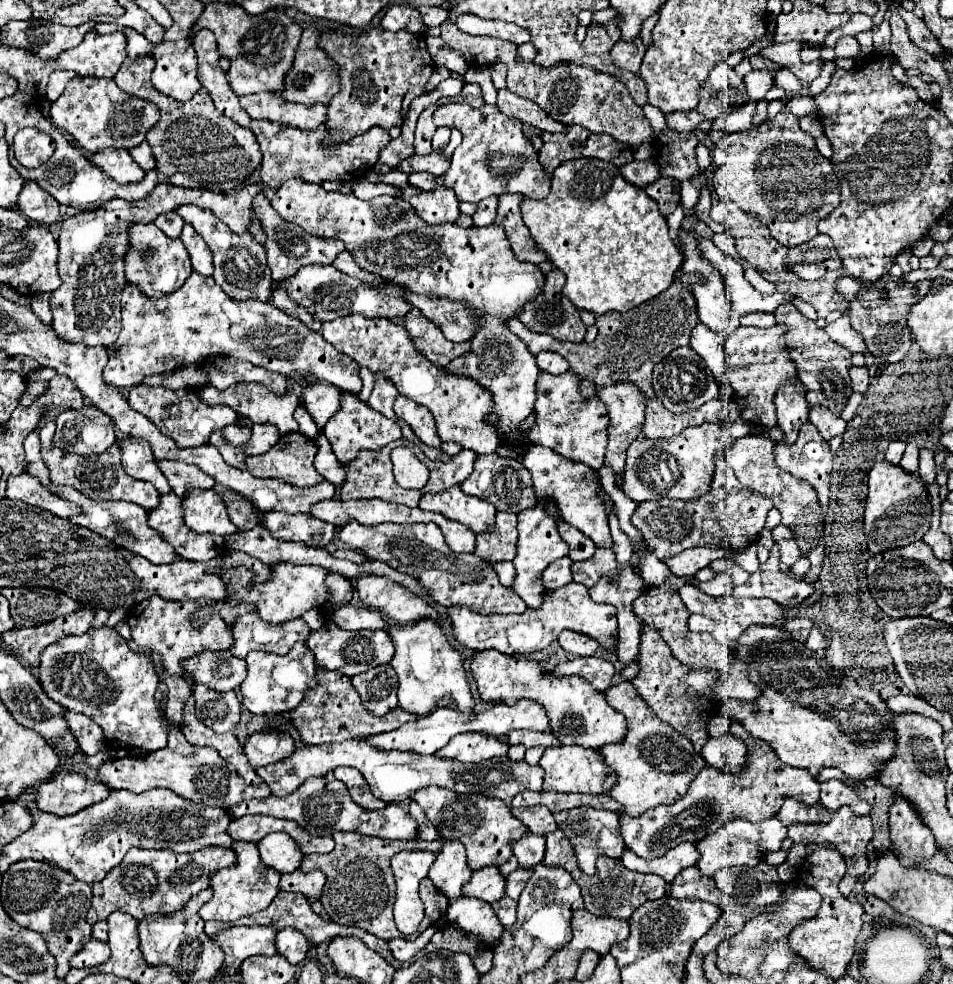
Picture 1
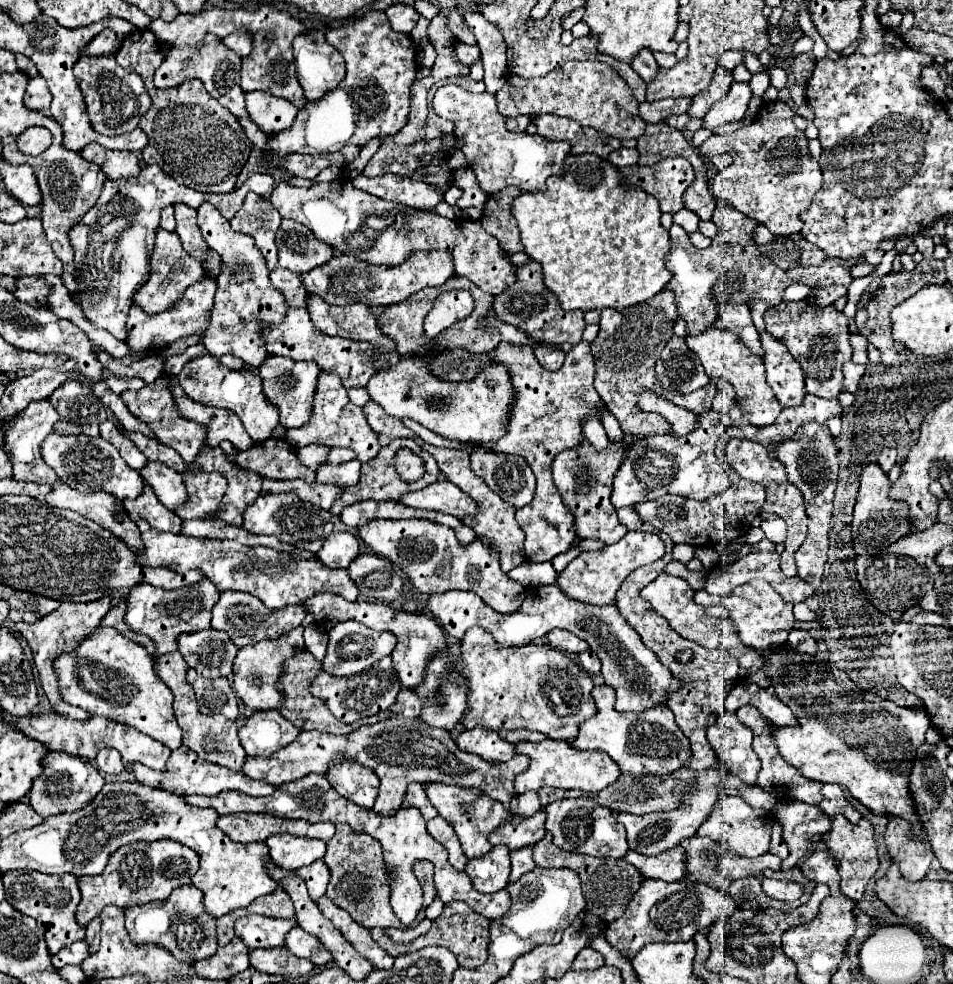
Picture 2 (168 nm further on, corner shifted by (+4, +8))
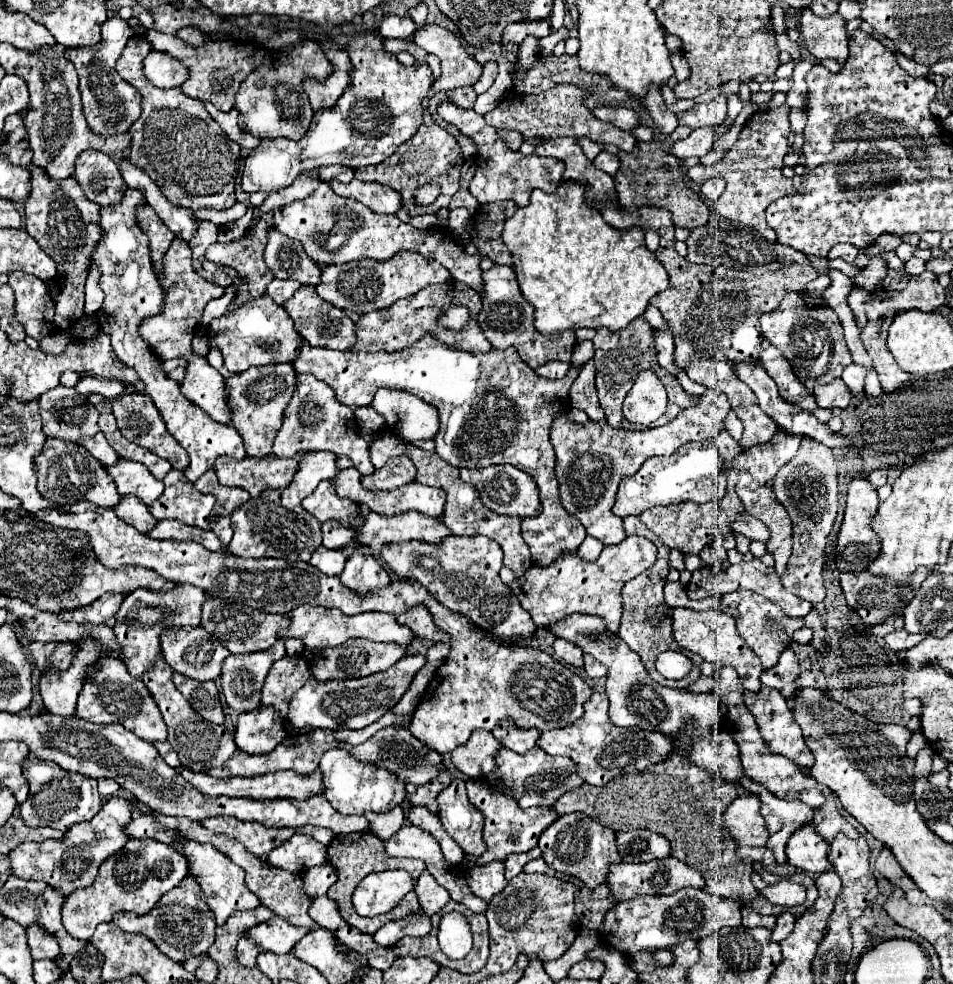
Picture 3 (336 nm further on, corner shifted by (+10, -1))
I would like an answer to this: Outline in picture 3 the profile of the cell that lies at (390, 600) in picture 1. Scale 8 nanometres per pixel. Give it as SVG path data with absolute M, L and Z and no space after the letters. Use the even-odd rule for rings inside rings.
M356 552L346 560L340 580L344 586L358 594L366 594L370 590L390 584L390 576L382 568L382 564L374 556L362 552Z

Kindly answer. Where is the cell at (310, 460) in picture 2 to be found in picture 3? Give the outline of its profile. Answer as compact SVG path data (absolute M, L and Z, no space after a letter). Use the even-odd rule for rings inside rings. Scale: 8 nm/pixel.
M310 452L302 470L296 472L292 482L286 488L266 490L256 498L250 498L232 514L232 542L228 552L242 558L286 558L290 562L308 562L312 552L322 544L320 522L302 508L302 500L312 494L312 490L322 482L338 474L336 456L330 452Z

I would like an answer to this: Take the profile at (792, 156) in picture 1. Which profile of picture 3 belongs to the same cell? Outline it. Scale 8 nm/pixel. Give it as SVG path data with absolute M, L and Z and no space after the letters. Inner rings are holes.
M782 104L778 108L768 108L756 112L744 124L738 142L734 148L724 154L714 166L694 166L688 170L688 180L710 180L714 176L722 176L726 182L724 194L712 204L712 209L731 222L738 222L750 230L756 230L762 238L776 242L776 232L766 224L766 208L770 202L796 194L792 180L782 176L784 156L788 154L788 136L790 136L790 106Z

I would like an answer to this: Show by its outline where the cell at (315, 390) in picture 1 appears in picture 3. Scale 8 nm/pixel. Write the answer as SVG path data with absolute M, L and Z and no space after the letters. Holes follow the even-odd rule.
M270 364L248 368L226 380L232 408L232 426L242 434L246 456L262 458L272 454L272 442L282 426L282 414L296 388L296 372L290 364Z

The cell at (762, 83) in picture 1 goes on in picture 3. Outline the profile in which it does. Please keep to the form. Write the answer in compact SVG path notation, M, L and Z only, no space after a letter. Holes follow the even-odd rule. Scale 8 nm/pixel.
M708 126L708 128L698 128L698 130L694 130L688 138L684 138L684 140L680 140L680 142L674 142L672 148L670 148L670 154L676 156L676 158L690 158L690 156L700 158L700 156L704 156L704 154L712 148L712 142L714 142L720 134L724 134L724 132L726 132L726 130L722 130L722 128L712 128L712 126Z

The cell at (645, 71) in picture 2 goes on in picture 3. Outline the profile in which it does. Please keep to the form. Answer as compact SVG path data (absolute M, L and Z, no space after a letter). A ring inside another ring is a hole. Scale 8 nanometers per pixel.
M650 88L648 94L646 94L646 108L650 110L650 116L654 120L654 128L660 132L660 134L666 134L670 136L676 126L678 126L678 120L676 120L676 114L672 110L668 110L668 106L664 104L662 100L662 94L658 88Z

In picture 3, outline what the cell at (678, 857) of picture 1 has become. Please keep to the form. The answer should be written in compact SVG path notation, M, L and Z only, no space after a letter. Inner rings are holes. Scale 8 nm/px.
M668 856L664 860L654 860L654 862L644 862L644 864L624 864L624 862L610 864L606 886L610 888L610 896L614 902L624 902L624 900L632 900L634 896L642 896L642 894L652 894L652 896L672 894L686 886L702 888L702 886L706 886L706 880L692 866L686 866L684 862L676 860L674 856Z

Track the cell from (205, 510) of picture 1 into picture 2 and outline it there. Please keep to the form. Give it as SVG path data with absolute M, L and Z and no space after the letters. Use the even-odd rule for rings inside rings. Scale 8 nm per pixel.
M150 461L148 467L140 471L144 481L152 485L154 493L168 509L178 509L188 501L188 491L184 487L184 479L180 473L168 469L166 465Z

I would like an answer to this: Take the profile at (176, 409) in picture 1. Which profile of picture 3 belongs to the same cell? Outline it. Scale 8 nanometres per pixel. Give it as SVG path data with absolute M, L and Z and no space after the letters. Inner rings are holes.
M130 392L130 394L122 394L118 398L112 400L112 414L116 416L116 426L122 432L122 436L138 446L148 448L150 452L154 452L156 456L166 458L172 468L176 470L186 470L188 466L188 456L186 450L174 440L174 436L166 430L166 424L158 412L158 408L154 406L154 402L150 400L150 396L146 396L144 392Z

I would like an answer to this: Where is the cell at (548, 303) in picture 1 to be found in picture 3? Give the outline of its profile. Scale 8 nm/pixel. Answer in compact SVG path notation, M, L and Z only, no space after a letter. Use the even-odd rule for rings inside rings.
M492 266L490 270L482 272L482 280L484 280L484 290L482 290L482 310L478 314L478 324L494 348L506 350L508 346L514 346L518 350L520 358L530 368L538 368L540 364L546 364L552 360L570 362L572 350L576 344L574 332L572 330L556 332L556 334L536 332L534 310L522 298L520 288L518 288L518 280L516 280L514 270L510 266Z

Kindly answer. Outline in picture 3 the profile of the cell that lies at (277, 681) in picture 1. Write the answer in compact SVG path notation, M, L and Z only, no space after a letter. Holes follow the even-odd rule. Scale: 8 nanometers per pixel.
M276 640L268 650L250 654L230 654L222 668L222 692L230 708L248 712L260 706L260 692L270 666L286 656L282 640Z

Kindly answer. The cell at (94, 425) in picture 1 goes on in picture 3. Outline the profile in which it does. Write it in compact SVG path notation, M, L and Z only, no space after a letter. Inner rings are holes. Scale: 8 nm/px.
M56 386L50 392L42 394L38 398L40 404L40 416L42 416L42 430L48 438L60 438L60 440L68 440L68 442L78 442L80 438L86 436L94 436L100 428L98 428L98 410L94 404L90 404L86 400L86 396L78 394L74 388L66 388L66 386Z

